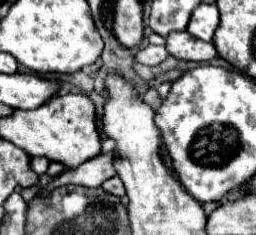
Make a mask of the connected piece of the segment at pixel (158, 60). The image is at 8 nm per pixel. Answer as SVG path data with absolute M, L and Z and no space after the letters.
M144 46L138 54L136 54L136 60L142 62L142 64L148 64L148 66L156 66L156 64L162 64L166 58L168 58L168 50L164 46Z

